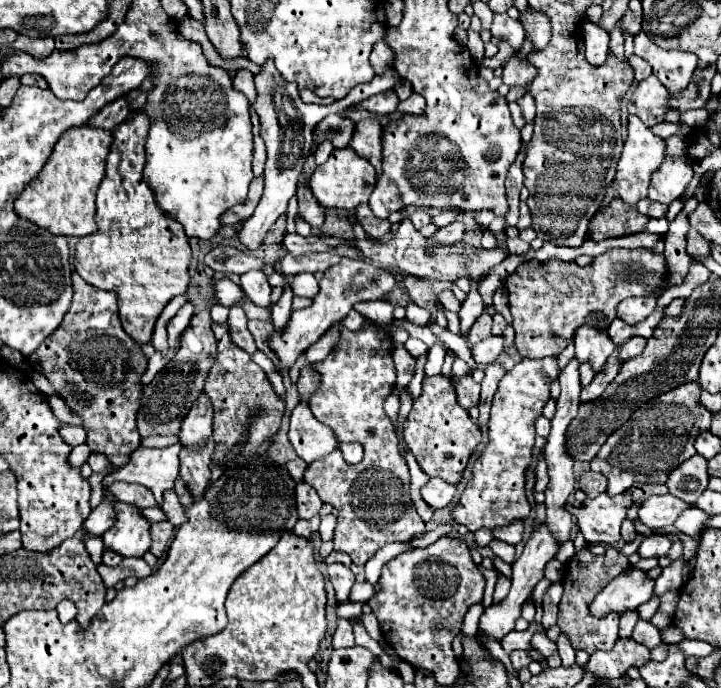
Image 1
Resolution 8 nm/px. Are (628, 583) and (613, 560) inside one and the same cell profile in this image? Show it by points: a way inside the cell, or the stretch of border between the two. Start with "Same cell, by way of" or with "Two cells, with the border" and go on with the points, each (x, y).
Two cells, with the border (593, 601), (594, 595), (597, 595), (598, 591), (603, 590), (605, 586), (609, 585), (609, 582), (612, 582), (617, 576), (624, 573)

